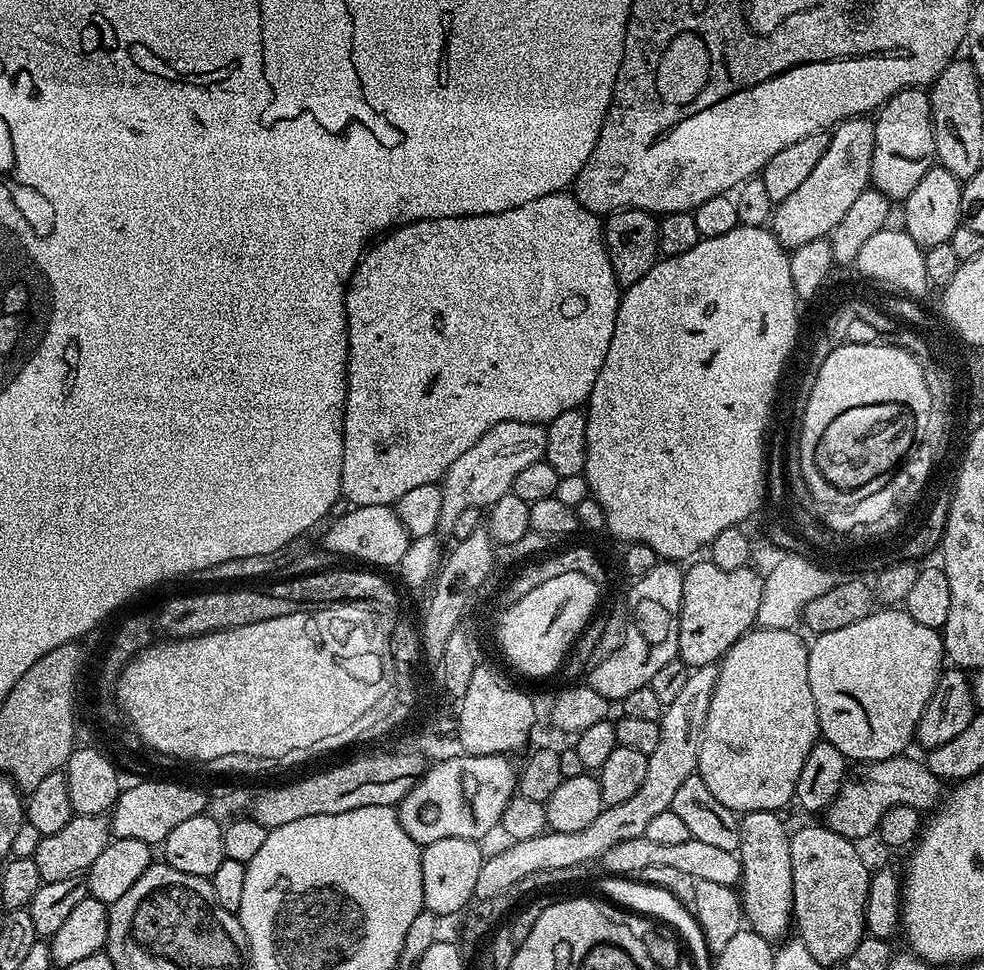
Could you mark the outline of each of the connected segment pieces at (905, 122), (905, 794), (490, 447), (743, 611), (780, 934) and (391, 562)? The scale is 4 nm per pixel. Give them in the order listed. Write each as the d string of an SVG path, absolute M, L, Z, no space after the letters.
M923 87L904 88L894 94L886 103L881 104L874 116L874 158L872 159L871 187L886 194L889 201L902 202L922 182L922 174L926 174L934 166L936 147L932 133L932 98Z
M901 754L894 758L861 763L857 767L860 769L845 779L838 795L828 803L826 826L834 830L834 834L842 834L842 838L861 842L879 829L882 814L888 808L905 804L917 808L921 814L935 809L942 800L942 781L928 769L927 763L920 761L919 764L910 757Z
M503 420L490 430L486 430L486 434L482 434L482 438L478 438L478 442L474 442L474 446L470 446L470 450L466 450L466 454L461 454L454 461L454 466L450 466L444 472L440 484L442 514L439 531L451 533L454 522L458 522L458 517L466 510L488 510L493 504L497 504L512 490L514 478L518 478L521 470L526 470L530 462L544 459L547 433L545 425L513 420Z
M711 559L699 560L684 568L682 610L678 622L678 658L689 669L723 660L730 646L752 631L764 589L764 576L756 573L755 567L722 570L714 566Z
M746 812L740 816L740 903L744 905L747 927L762 934L762 938L780 942L793 927L792 918L792 867L790 866L790 832L784 829L781 817L774 812Z
M379 504L378 506L352 506L347 509L324 532L324 544L340 556L349 556L349 561L359 562L364 566L375 566L380 570L395 569L402 562L402 554L408 549L409 534L396 517L395 507Z

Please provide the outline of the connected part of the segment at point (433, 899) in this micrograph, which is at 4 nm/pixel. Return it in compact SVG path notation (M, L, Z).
M438 838L438 842L423 845L420 853L422 894L427 911L437 918L444 918L455 912L463 913L473 903L478 874L486 859L485 853L480 853L480 847L477 841L466 838Z

